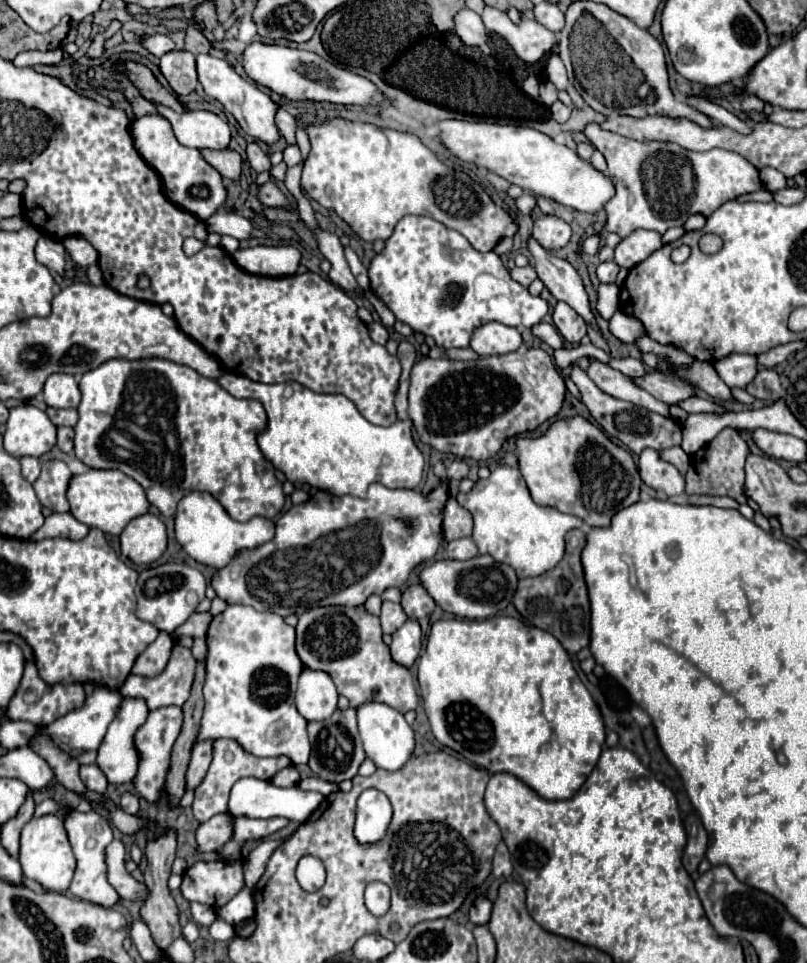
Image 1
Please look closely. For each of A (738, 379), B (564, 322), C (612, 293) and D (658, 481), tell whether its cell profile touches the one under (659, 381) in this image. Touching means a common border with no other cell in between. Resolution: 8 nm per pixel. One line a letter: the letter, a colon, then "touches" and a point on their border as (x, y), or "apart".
A: apart
B: apart
C: apart
D: apart

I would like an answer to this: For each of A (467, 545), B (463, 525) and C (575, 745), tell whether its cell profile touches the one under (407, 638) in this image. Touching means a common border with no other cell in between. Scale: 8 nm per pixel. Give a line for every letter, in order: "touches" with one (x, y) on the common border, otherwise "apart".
A: apart
B: apart
C: touches (422, 650)

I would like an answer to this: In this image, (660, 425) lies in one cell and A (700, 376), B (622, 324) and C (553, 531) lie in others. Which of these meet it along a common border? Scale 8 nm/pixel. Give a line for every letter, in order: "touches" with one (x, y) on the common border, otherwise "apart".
A: apart
B: apart
C: apart

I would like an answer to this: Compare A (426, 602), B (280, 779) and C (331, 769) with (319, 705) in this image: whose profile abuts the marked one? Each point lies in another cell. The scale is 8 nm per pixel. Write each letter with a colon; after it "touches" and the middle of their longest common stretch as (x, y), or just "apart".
A: apart
B: apart
C: touches (324, 717)

